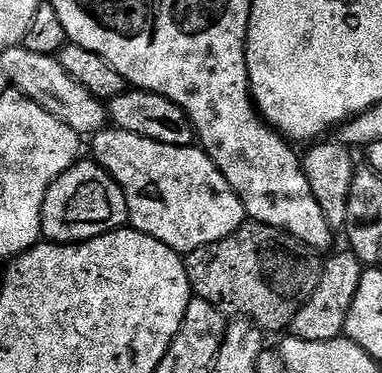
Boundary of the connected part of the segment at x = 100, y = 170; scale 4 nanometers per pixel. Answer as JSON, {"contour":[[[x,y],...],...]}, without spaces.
{"contour":[[[79,160],[48,188],[42,209],[42,238],[47,242],[87,242],[127,225],[126,197],[108,171],[93,160]]]}

